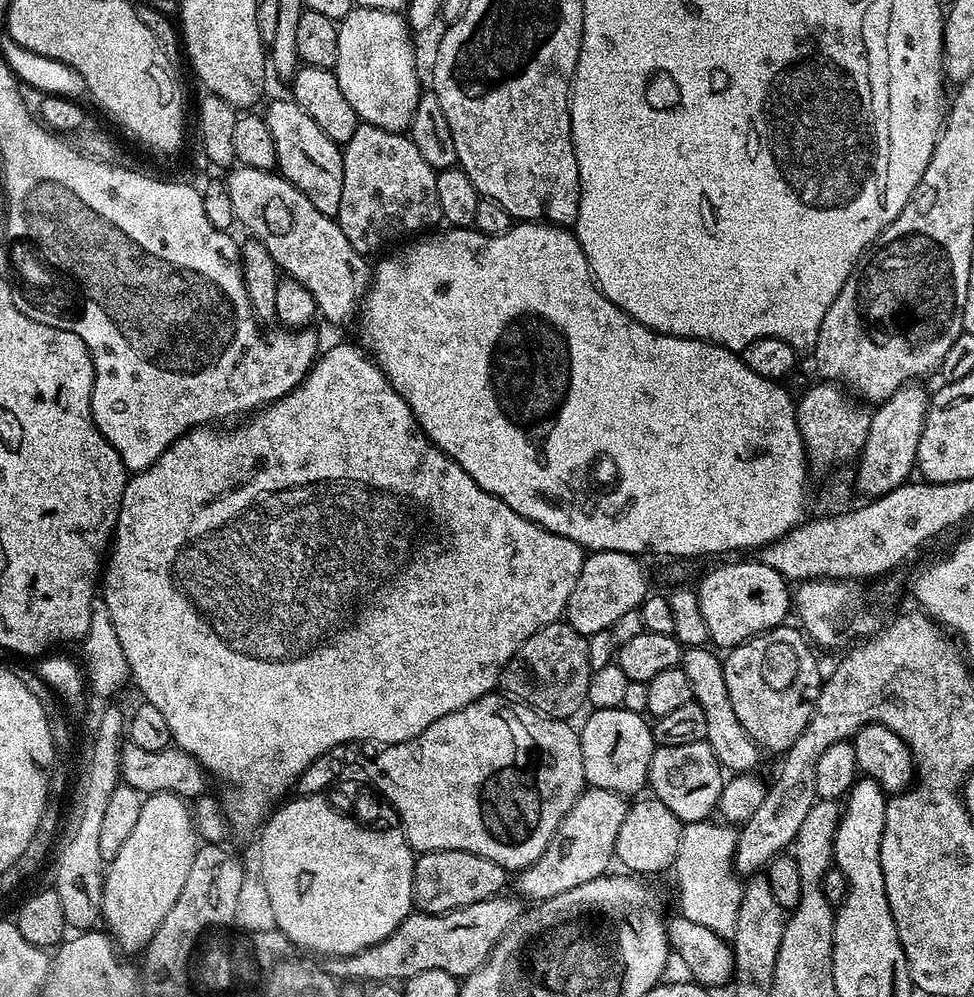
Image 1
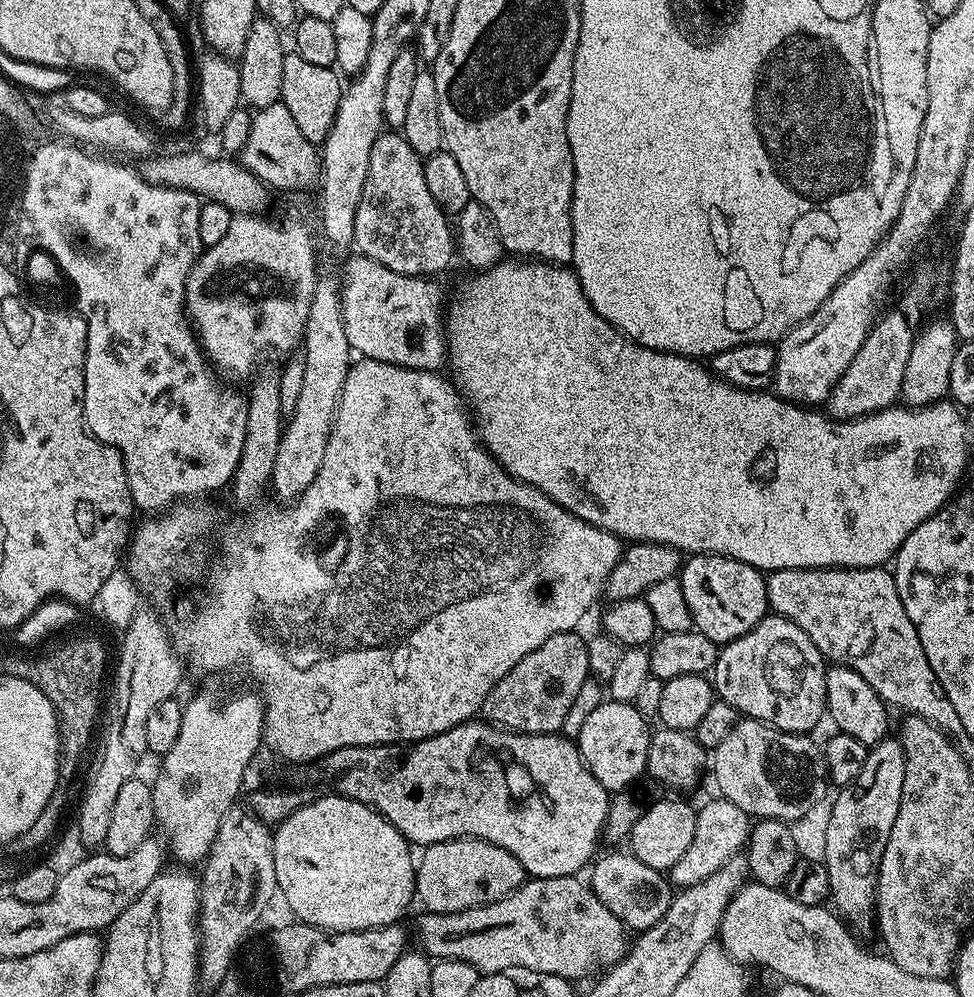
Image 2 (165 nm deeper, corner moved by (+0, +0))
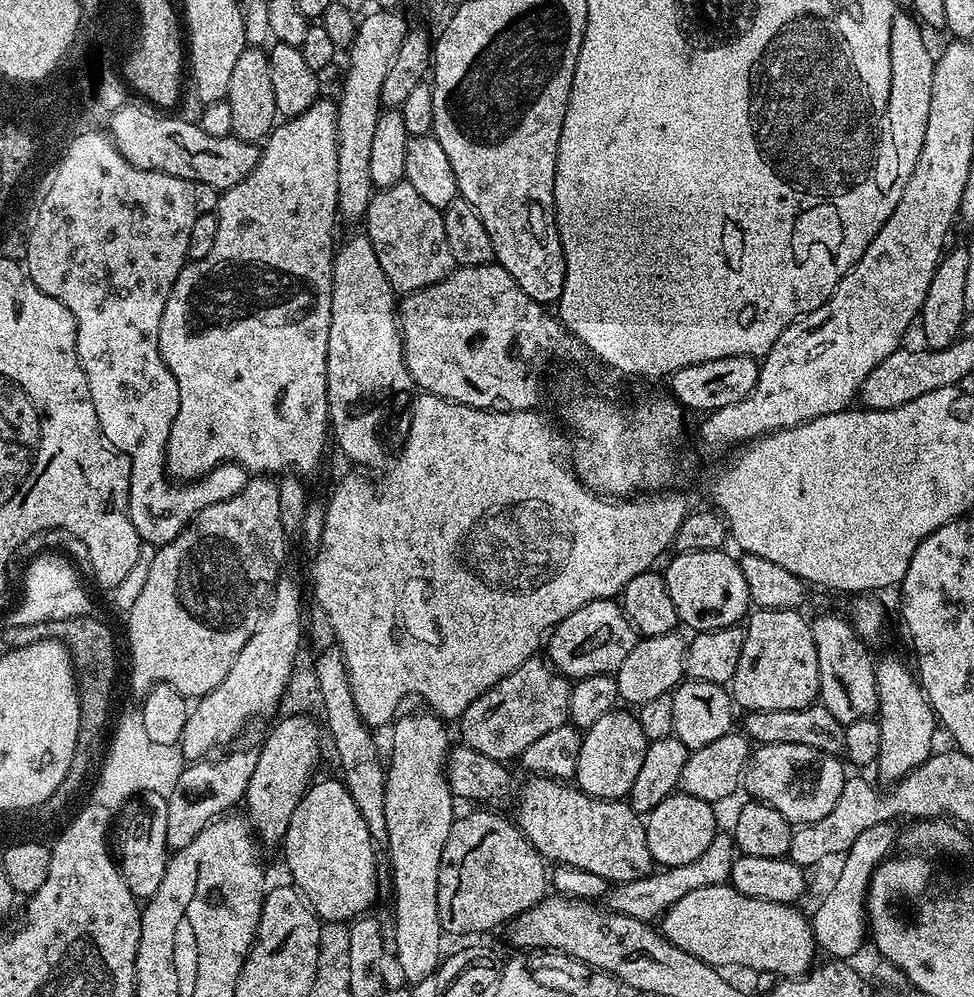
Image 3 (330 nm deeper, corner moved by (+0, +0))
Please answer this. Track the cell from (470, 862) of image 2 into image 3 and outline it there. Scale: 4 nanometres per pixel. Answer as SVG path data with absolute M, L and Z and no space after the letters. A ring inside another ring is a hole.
M472 812L469 816L453 819L450 838L442 850L438 870L438 918L445 933L468 936L471 932L488 932L491 928L507 925L513 917L530 910L543 900L550 888L550 872L538 849L525 838L511 819L495 816L492 812Z

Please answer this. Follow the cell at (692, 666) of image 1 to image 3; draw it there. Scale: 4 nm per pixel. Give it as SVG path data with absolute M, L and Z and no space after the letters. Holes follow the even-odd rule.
M761 744L749 755L746 769L746 788L756 792L757 801L774 806L778 814L787 816L793 825L803 826L818 822L820 816L830 814L834 810L834 802L838 794L842 794L842 786L846 779L845 765L835 756L825 752L814 752L810 746L790 746L789 744Z

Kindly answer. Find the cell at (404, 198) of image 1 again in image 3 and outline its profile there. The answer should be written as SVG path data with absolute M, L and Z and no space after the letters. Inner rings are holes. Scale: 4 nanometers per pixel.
M406 182L373 191L368 204L367 224L368 241L374 246L374 254L378 254L382 270L386 270L392 291L397 294L434 286L457 267L446 240L443 211L430 206L430 202L424 201L414 191L414 186Z

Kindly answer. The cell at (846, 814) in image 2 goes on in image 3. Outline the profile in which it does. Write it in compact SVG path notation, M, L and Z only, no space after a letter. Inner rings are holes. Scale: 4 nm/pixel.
M884 656L875 661L876 689L878 706L876 707L882 743L878 746L878 758L874 765L880 771L884 782L895 782L903 776L909 776L915 768L922 766L934 751L932 739L938 732L936 713L928 705L928 698L920 686L919 679L911 667L908 668L896 656Z

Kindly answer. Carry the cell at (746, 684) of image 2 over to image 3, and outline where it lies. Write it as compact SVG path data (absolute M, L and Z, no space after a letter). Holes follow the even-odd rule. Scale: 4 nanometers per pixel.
M761 608L747 617L742 642L742 658L738 658L738 670L734 670L734 678L730 685L732 699L748 712L758 710L802 710L806 706L817 703L820 694L818 682L818 650L814 650L814 638L807 619L800 617L799 611L787 608L774 610Z

